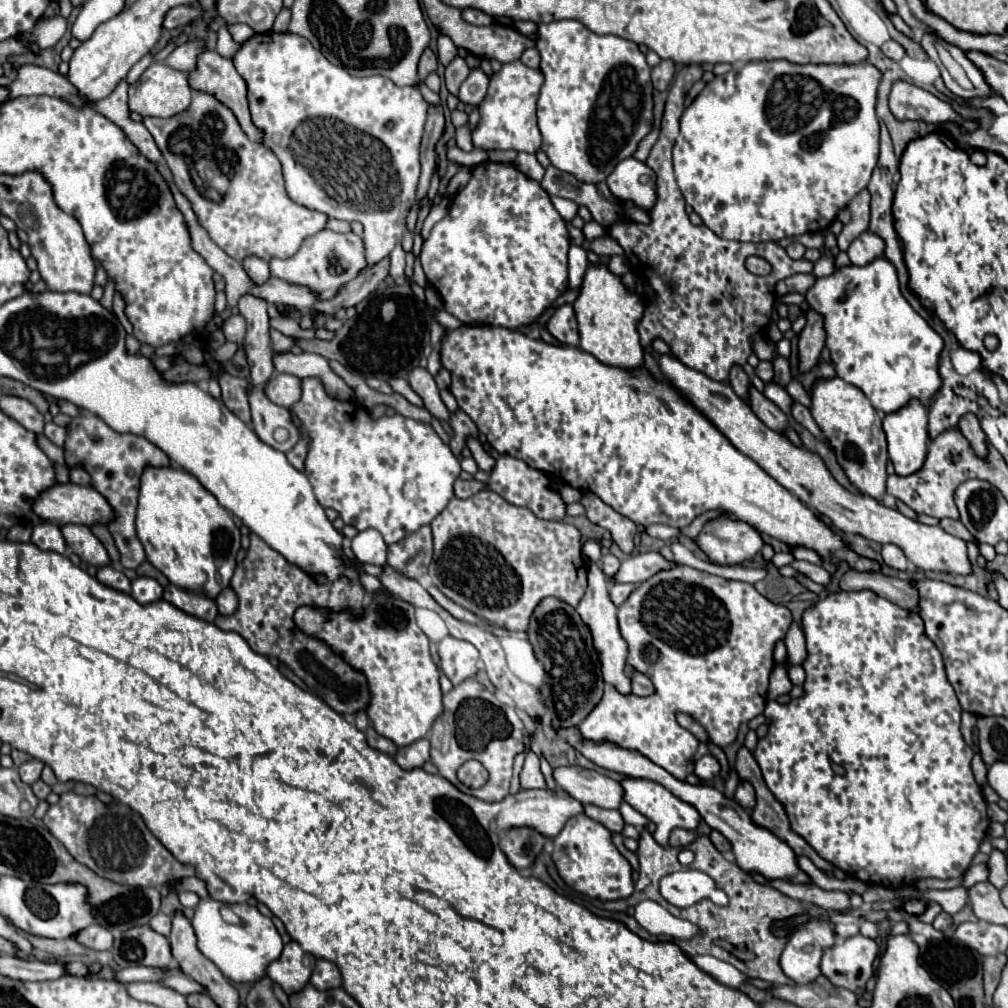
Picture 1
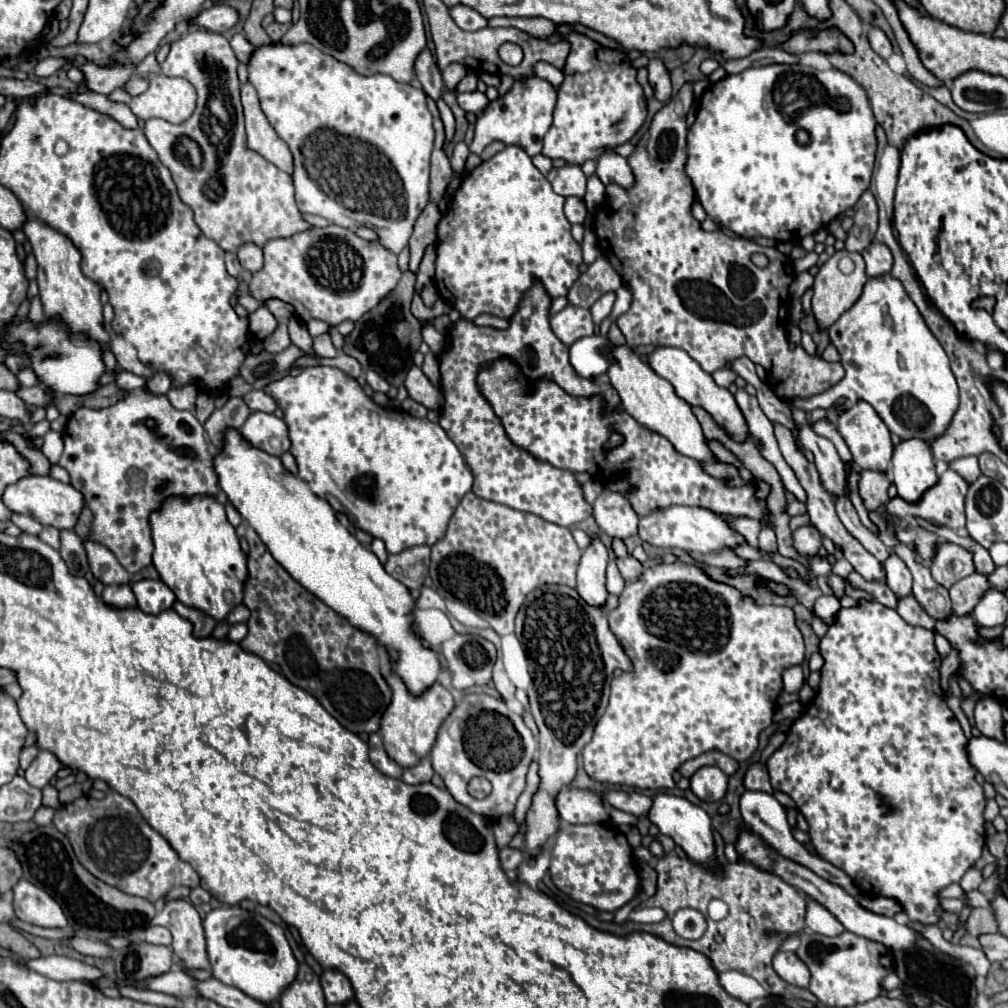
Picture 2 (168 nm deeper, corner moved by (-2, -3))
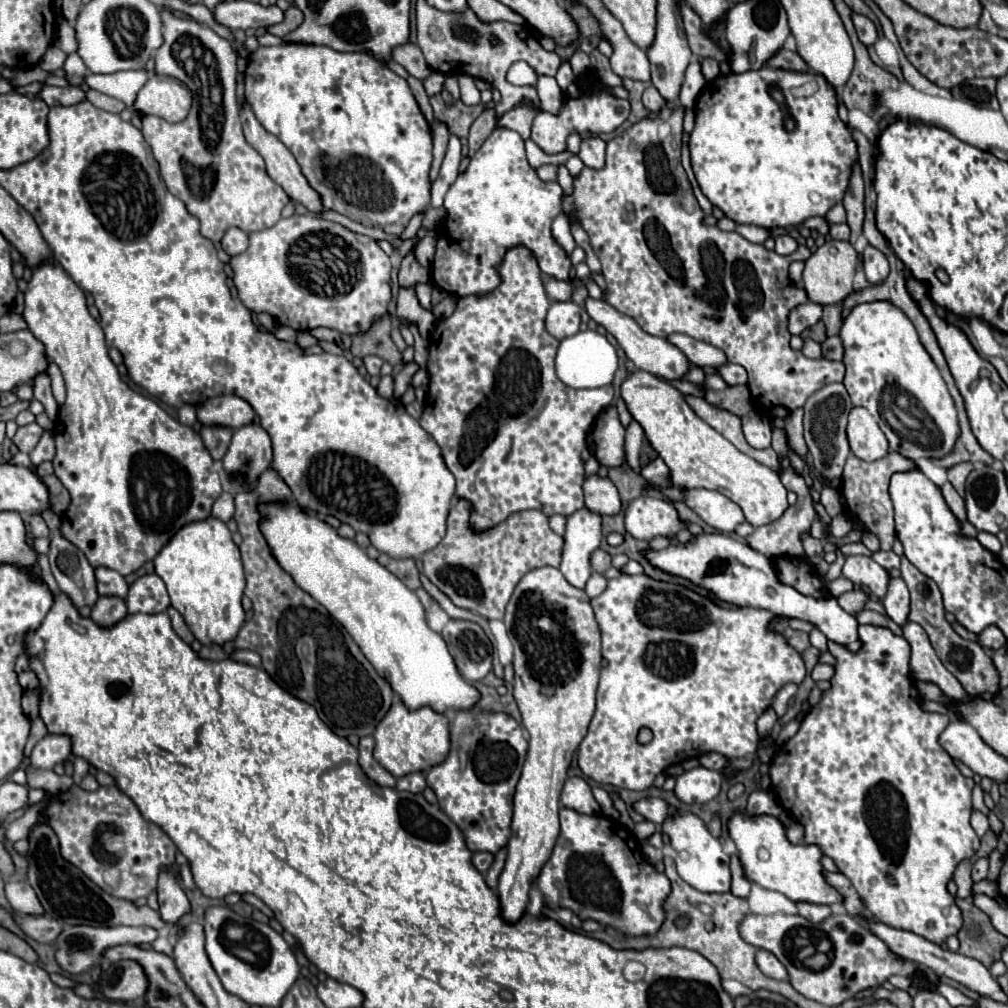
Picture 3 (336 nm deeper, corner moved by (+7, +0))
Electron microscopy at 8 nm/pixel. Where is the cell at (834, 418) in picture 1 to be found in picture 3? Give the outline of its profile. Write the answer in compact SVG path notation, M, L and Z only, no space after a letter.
M853 407L847 425L849 447L863 461L877 461L887 455L887 439L865 407Z

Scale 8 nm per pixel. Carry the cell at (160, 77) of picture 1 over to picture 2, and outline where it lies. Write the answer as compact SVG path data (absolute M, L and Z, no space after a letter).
M152 76L150 88L134 96L130 102L130 110L142 118L162 118L172 124L182 124L192 116L196 108L196 90L184 78L168 78L168 76Z

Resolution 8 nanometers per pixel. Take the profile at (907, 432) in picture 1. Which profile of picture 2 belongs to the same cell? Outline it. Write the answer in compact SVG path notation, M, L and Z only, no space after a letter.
M916 438L898 442L892 456L892 476L898 496L908 504L918 504L918 500L922 500L922 492L938 482L928 444Z

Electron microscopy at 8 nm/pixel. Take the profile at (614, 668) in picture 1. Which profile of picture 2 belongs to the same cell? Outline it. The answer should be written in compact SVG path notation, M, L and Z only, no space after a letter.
M592 536L590 546L582 552L580 566L578 566L578 586L576 592L588 604L604 604L606 602L606 564L608 564L608 550L598 536Z

